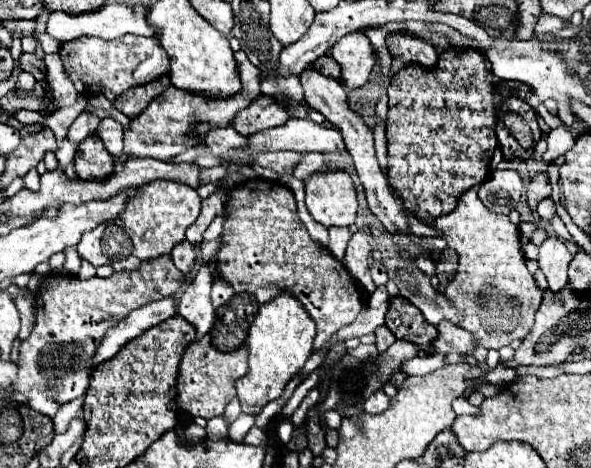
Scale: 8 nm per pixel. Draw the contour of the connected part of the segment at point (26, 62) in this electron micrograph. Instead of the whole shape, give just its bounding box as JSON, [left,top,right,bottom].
[20,54,46,82]

